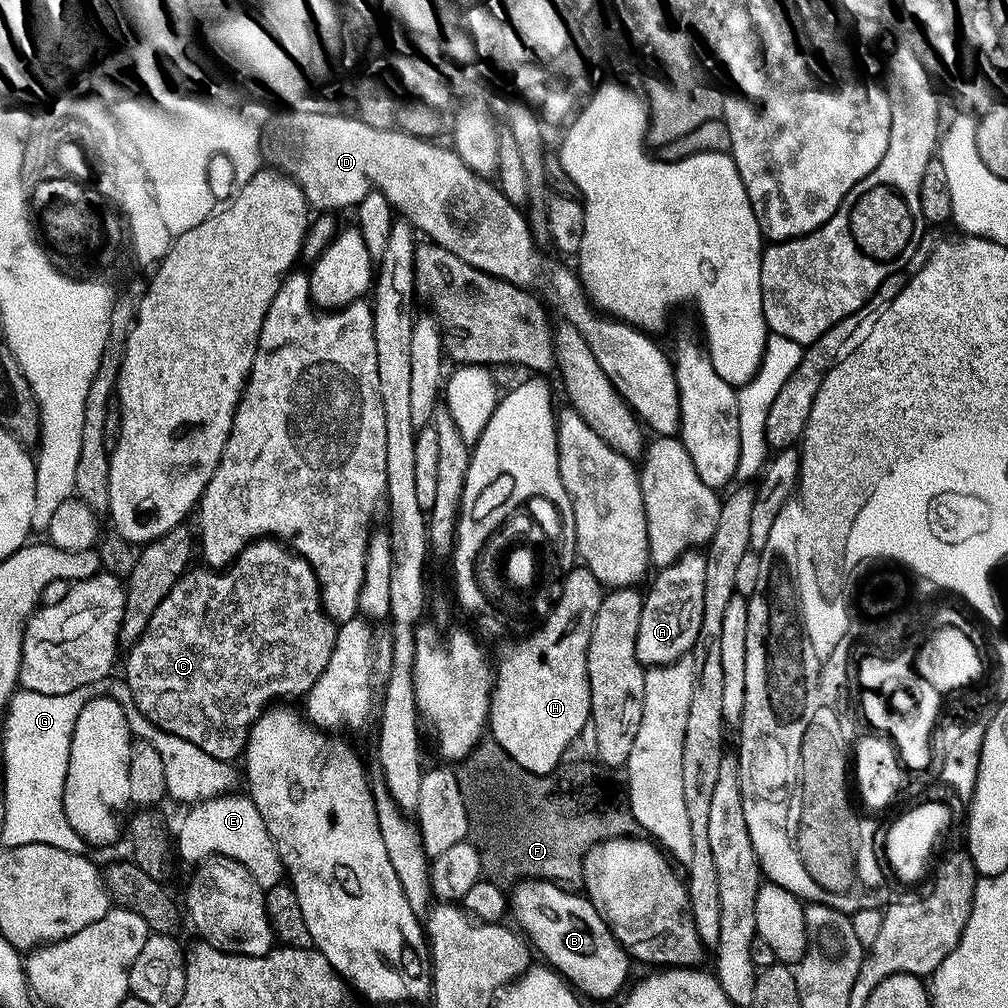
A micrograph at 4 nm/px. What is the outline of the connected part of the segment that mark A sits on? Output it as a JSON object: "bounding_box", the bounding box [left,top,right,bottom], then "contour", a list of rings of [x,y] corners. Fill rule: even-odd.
{"bounding_box":[636,550,706,669],"contour":[[[689,550],[670,566],[655,573],[647,595],[643,597],[641,618],[636,638],[637,662],[645,669],[657,668],[683,660],[689,655],[698,638],[700,613],[684,596],[699,598],[706,582],[706,558],[700,550]]]}

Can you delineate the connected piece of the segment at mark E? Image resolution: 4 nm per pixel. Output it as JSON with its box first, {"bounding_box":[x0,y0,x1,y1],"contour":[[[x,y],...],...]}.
{"bounding_box":[174,795,283,890],"contour":[[[221,795],[191,805],[178,828],[178,838],[174,840],[176,852],[190,861],[190,864],[200,863],[209,856],[229,857],[246,866],[260,888],[267,890],[281,883],[283,864],[266,830],[265,820],[251,797],[236,795]]]}

